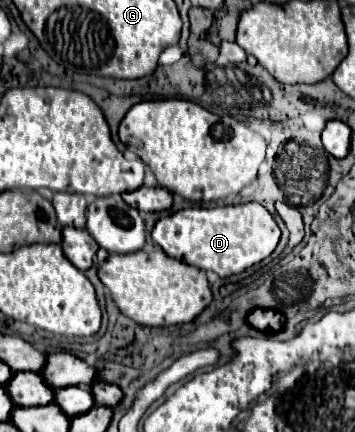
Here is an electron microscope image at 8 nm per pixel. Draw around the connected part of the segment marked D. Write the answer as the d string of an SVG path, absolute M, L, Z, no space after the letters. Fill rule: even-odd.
M248 202L222 208L188 208L168 214L156 222L152 238L170 258L202 270L212 270L226 278L268 258L280 240L280 228L262 204Z

